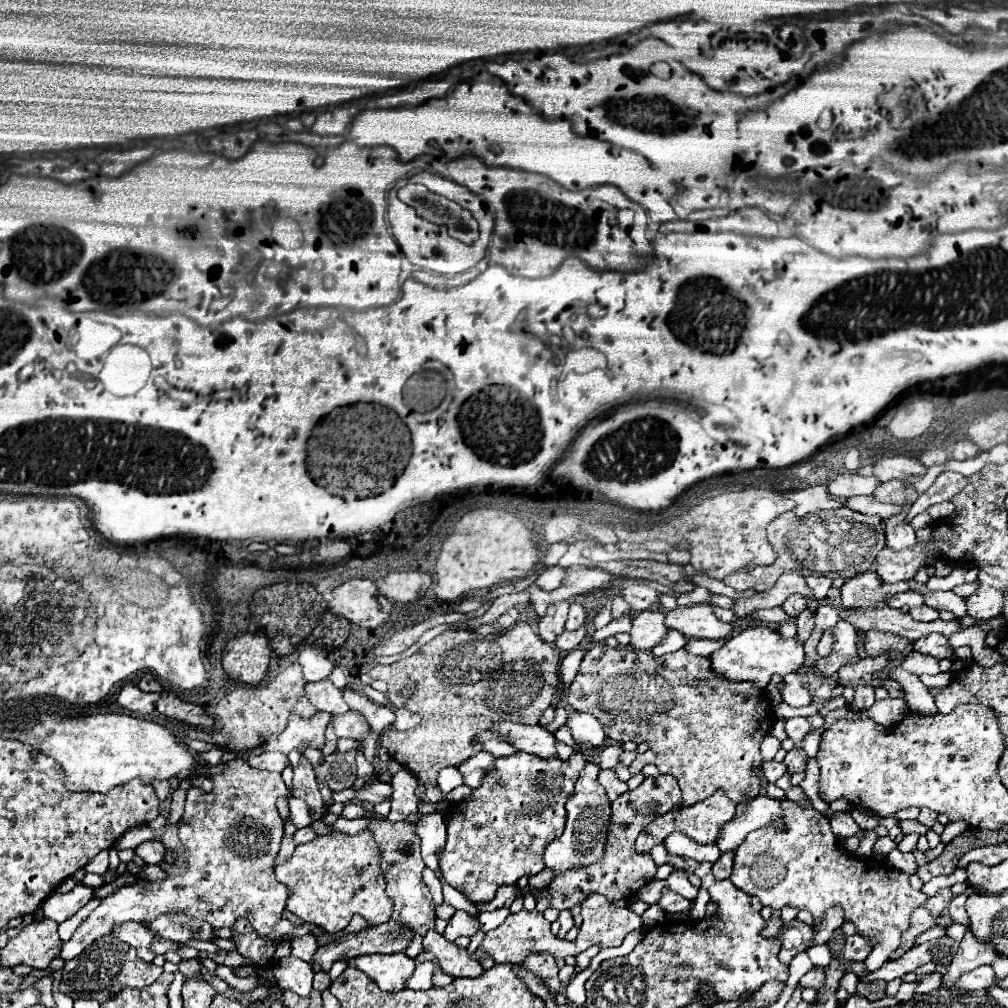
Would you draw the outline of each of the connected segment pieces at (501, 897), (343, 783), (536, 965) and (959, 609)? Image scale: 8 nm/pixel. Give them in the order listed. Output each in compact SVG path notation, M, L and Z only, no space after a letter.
M502 885L496 891L496 897L490 903L482 903L478 911L494 911L500 907L510 907L518 897L524 897L524 891L520 891L518 885Z
M354 751L332 753L314 763L318 781L326 783L332 791L342 791L356 781L356 761Z
M530 953L526 961L522 961L522 967L532 971L534 975L542 977L542 981L550 987L552 993L558 993L562 989L562 983L558 979L558 967L552 955L548 953Z
M910 579L908 581L910 591L916 591L920 595L924 595L924 603L928 607L934 607L938 611L952 611L956 617L964 617L966 615L966 599L954 595L952 591L930 591L926 585Z

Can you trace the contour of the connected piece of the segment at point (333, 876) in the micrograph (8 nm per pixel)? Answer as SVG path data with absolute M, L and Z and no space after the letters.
M370 831L356 835L330 833L296 845L294 855L276 865L276 879L292 891L288 911L306 923L322 927L326 933L344 931L354 915L362 915L370 927L376 927L386 923L394 911L394 903L386 895L386 875L380 869L380 859L382 851Z

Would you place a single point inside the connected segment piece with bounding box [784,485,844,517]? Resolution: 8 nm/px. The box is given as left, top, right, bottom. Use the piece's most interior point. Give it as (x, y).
(810, 499)

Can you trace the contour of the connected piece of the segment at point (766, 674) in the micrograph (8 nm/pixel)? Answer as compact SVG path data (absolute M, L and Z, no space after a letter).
M746 627L742 633L728 639L728 643L710 655L714 671L724 675L730 681L754 681L758 687L766 689L772 675L786 675L796 673L804 661L804 643L798 637L782 639L776 629L770 627Z

